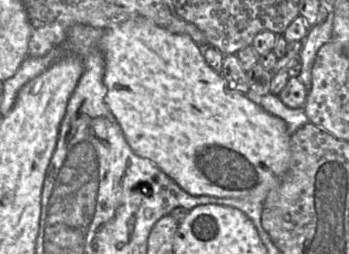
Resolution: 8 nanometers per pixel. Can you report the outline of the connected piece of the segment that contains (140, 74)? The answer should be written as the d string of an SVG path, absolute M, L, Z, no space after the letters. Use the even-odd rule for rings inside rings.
M136 17L107 28L99 40L99 49L105 62L104 84L107 88L105 102L120 125L127 143L137 156L151 161L190 195L240 198L264 203L269 191L279 184L281 177L288 170L291 160L291 135L283 119L268 113L245 94L233 89L220 73L215 72L206 63L203 56L204 48L189 35L173 33L147 18Z

